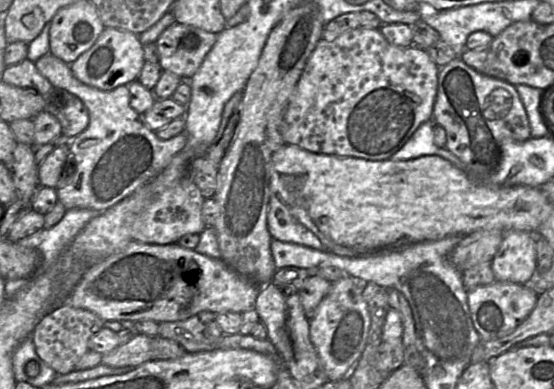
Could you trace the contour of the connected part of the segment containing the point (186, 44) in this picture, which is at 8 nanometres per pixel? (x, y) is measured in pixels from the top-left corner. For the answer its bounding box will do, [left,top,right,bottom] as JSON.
[156,22,217,80]

